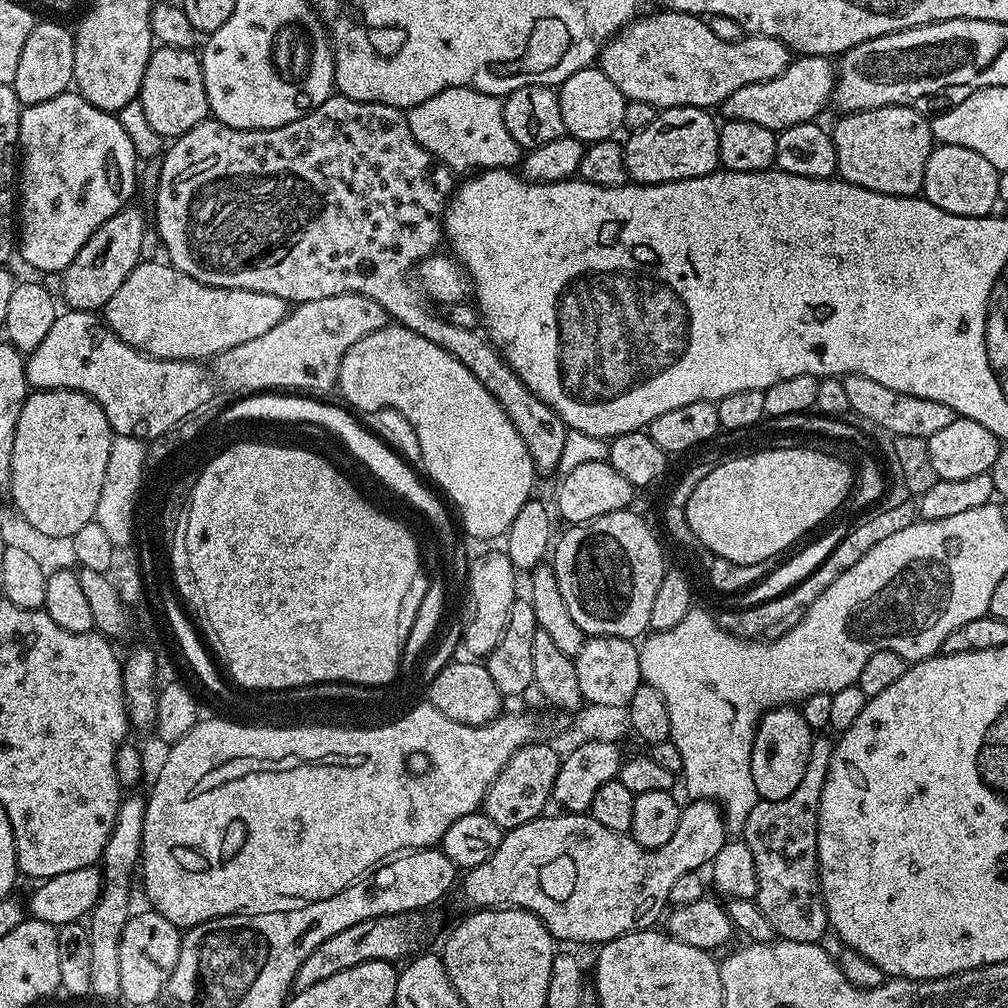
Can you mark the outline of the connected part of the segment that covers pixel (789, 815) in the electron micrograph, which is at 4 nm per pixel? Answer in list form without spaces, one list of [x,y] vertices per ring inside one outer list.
[[[824,736],[813,739],[812,757],[794,794],[781,800],[757,799],[742,833],[744,844],[754,854],[754,870],[758,874],[756,905],[766,914],[779,939],[807,944],[819,944],[824,932],[829,931],[824,895],[820,892],[818,810],[834,744]]]

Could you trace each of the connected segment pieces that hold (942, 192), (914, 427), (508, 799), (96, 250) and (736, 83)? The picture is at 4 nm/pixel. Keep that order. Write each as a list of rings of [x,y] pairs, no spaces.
[[[937,143],[926,162],[922,189],[923,199],[934,206],[959,216],[987,216],[998,204],[998,178],[1000,172],[982,154],[966,150],[966,146]]]
[[[848,374],[843,377],[843,381],[851,411],[878,422],[878,426],[885,427],[894,436],[913,436],[927,440],[958,419],[953,408],[943,402],[930,402],[930,398],[918,398],[890,390],[890,386],[882,386],[882,382],[874,382],[874,378],[866,378],[862,374]]]
[[[533,742],[525,748],[519,748],[506,762],[506,766],[494,778],[484,796],[482,810],[498,826],[505,830],[517,828],[531,820],[545,815],[549,807],[552,791],[554,790],[554,778],[558,778],[561,758],[551,749],[548,742]]]
[[[135,206],[121,209],[116,216],[102,223],[93,232],[68,268],[62,272],[64,278],[64,300],[69,309],[78,312],[99,313],[114,298],[118,286],[126,282],[130,270],[141,263],[140,251],[144,248],[144,216]]]
[[[659,11],[625,24],[598,53],[598,66],[622,90],[625,101],[650,102],[657,110],[712,110],[742,86],[778,78],[794,59],[792,49],[778,42],[778,38],[744,34],[739,40],[723,40],[701,17]]]

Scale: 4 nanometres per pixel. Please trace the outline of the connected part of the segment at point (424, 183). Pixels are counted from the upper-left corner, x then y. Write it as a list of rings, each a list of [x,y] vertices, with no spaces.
[[[333,94],[310,114],[287,123],[284,127],[270,130],[238,130],[209,118],[198,122],[198,126],[186,130],[186,134],[175,137],[167,145],[160,162],[160,185],[156,188],[156,232],[160,235],[165,250],[168,251],[167,263],[173,268],[182,274],[190,274],[190,278],[206,286],[278,294],[278,298],[287,300],[293,305],[314,302],[317,298],[334,298],[338,294],[362,294],[366,298],[374,298],[374,302],[378,302],[378,306],[382,306],[382,310],[386,310],[395,323],[402,325],[403,328],[414,330],[414,334],[422,334],[422,338],[430,338],[434,346],[442,346],[442,350],[454,354],[454,358],[458,358],[458,362],[462,362],[462,366],[466,366],[466,370],[470,370],[470,374],[474,374],[474,378],[478,378],[478,382],[482,382],[482,386],[486,386],[486,390],[494,394],[498,406],[506,410],[510,422],[514,424],[514,430],[518,430],[518,434],[522,436],[522,442],[526,442],[537,473],[544,474],[544,472],[552,471],[555,473],[559,469],[559,459],[562,457],[562,448],[569,432],[559,414],[550,410],[550,406],[546,406],[546,402],[542,402],[542,398],[538,398],[538,394],[534,394],[530,386],[526,386],[526,382],[522,382],[522,378],[514,374],[512,367],[504,361],[504,355],[493,346],[491,340],[485,338],[477,330],[462,330],[462,326],[454,326],[454,322],[444,319],[443,315],[429,303],[419,287],[413,281],[412,284],[408,281],[408,275],[411,272],[413,275],[418,262],[425,256],[433,255],[439,249],[436,247],[445,239],[444,210],[448,207],[454,191],[454,180],[452,184],[454,173],[441,160],[435,160],[418,143],[414,134],[410,134],[405,109],[386,106],[378,102],[358,102],[349,96]]]

